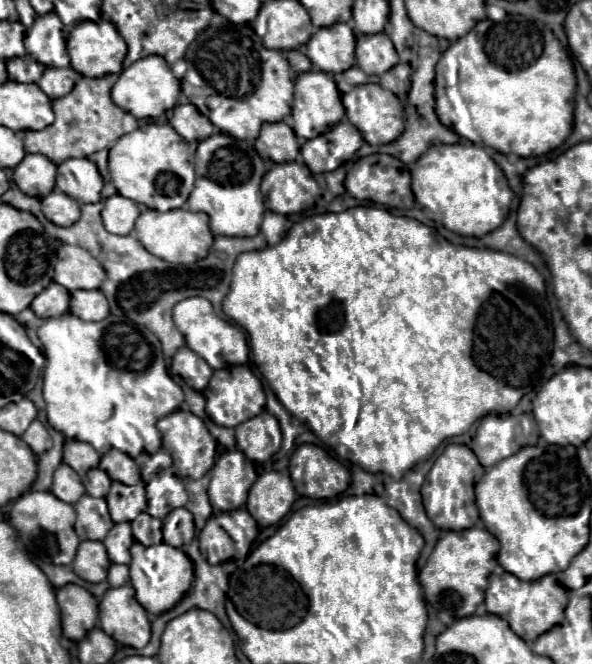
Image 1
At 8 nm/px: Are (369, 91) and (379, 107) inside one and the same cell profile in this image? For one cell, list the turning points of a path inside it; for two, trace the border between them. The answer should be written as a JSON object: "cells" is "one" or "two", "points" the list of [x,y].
{"cells":"one","points":[[378,97]]}

